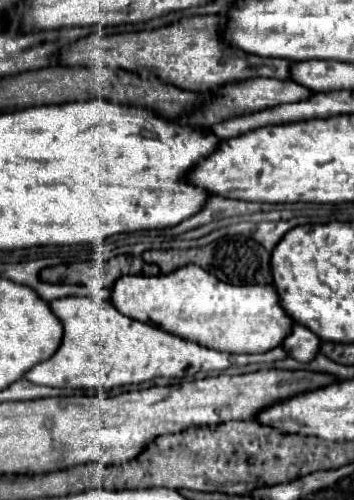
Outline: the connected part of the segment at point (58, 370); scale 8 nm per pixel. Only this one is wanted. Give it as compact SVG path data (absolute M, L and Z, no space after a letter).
M61 298L61 300L53 300L51 304L53 314L61 320L63 324L63 340L61 346L57 348L57 352L45 360L35 364L29 372L25 372L25 380L29 380L31 384L39 384L39 386L51 386L51 388L74 388L74 389L105 389L109 390L115 386L123 386L123 384L139 384L157 376L165 376L165 378L185 378L185 376L193 376L201 370L209 372L209 370L225 370L229 366L245 366L251 362L275 362L275 360L283 360L287 358L285 350L281 346L261 352L261 354L227 354L227 352L217 352L187 340L181 340L173 334L163 332L161 328L155 326L147 326L143 322L137 322L133 318L127 318L123 314L119 314L115 310L115 306L107 300L93 300L93 298Z

